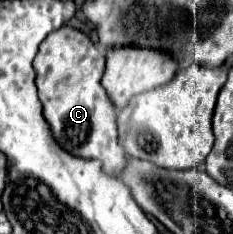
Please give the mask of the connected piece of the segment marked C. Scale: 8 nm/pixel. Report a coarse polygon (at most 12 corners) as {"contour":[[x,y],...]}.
{"contour":[[73,27],[35,57],[57,143],[117,177],[127,153],[105,57]]}

